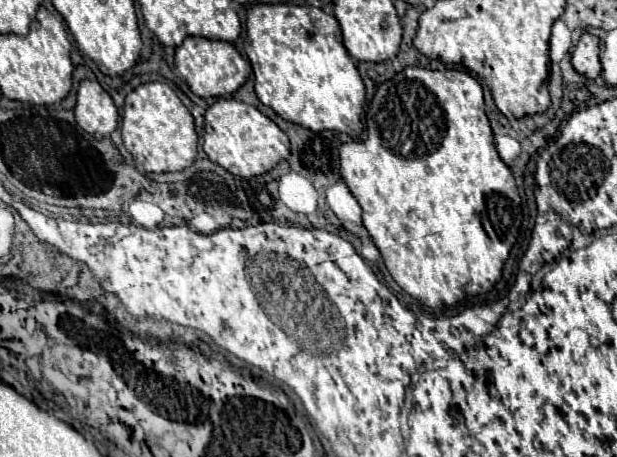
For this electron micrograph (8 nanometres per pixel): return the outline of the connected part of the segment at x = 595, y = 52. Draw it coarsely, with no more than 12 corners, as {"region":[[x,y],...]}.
{"region":[[585,32],[573,50],[573,68],[597,78],[599,38]]}

